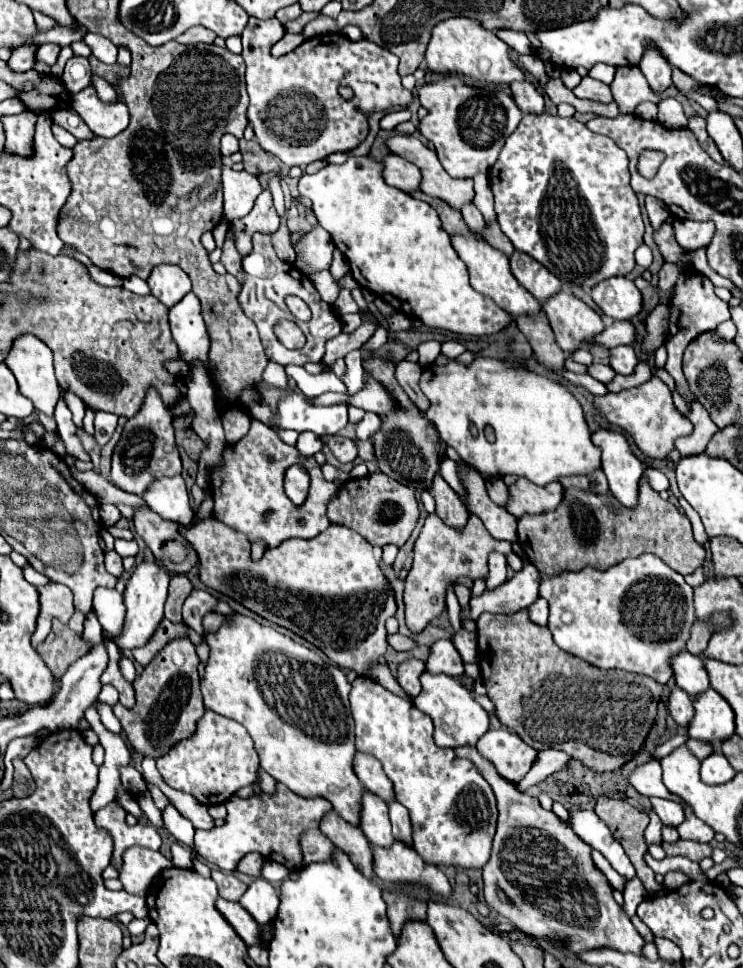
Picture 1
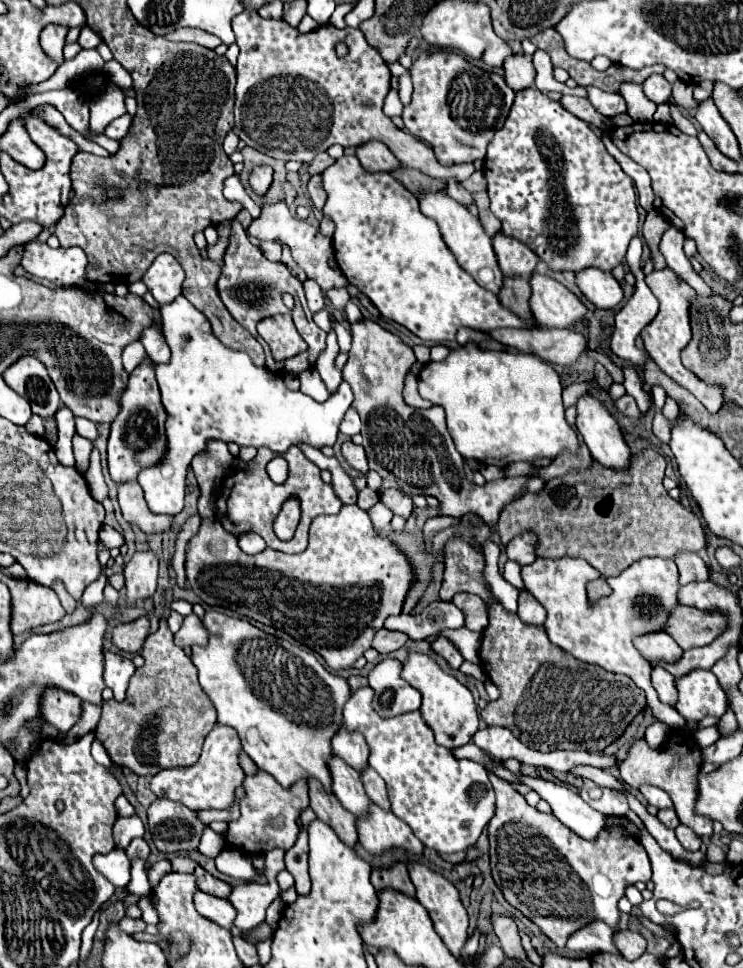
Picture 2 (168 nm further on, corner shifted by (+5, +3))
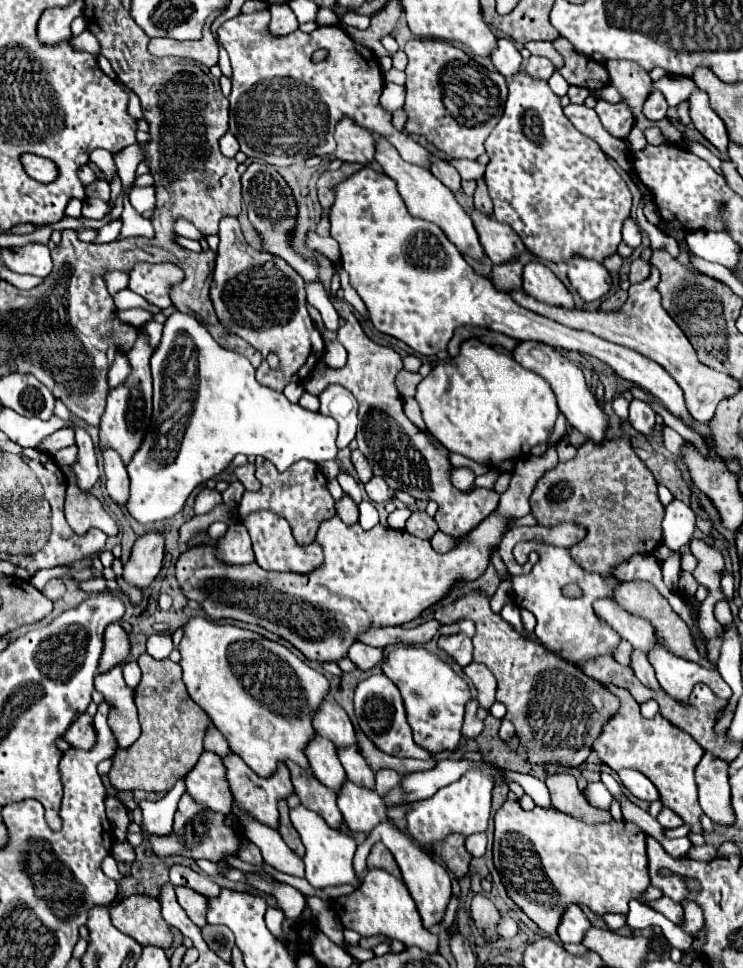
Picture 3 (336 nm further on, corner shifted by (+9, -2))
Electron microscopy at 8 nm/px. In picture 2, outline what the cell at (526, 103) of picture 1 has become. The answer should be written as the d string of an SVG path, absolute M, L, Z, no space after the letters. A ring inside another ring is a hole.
M511 54L511 56L505 60L503 70L505 70L505 82L507 82L515 92L533 86L535 68L533 68L531 56L527 56L527 54Z

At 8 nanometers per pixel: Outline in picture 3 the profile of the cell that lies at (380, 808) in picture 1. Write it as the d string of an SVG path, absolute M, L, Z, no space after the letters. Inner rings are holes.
M315 735L315 741L311 741L311 745L307 745L305 749L307 759L311 763L313 775L329 789L333 789L335 793L341 791L341 787L347 781L347 773L337 757L337 749L335 745L331 745L329 741L325 741L323 737Z

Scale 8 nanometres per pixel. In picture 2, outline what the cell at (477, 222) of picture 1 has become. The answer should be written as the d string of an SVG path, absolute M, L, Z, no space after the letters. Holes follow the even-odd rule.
M447 180L447 194L451 196L451 198L455 198L457 202L461 202L463 206L469 206L471 202L473 202L473 196L457 182L457 180Z

